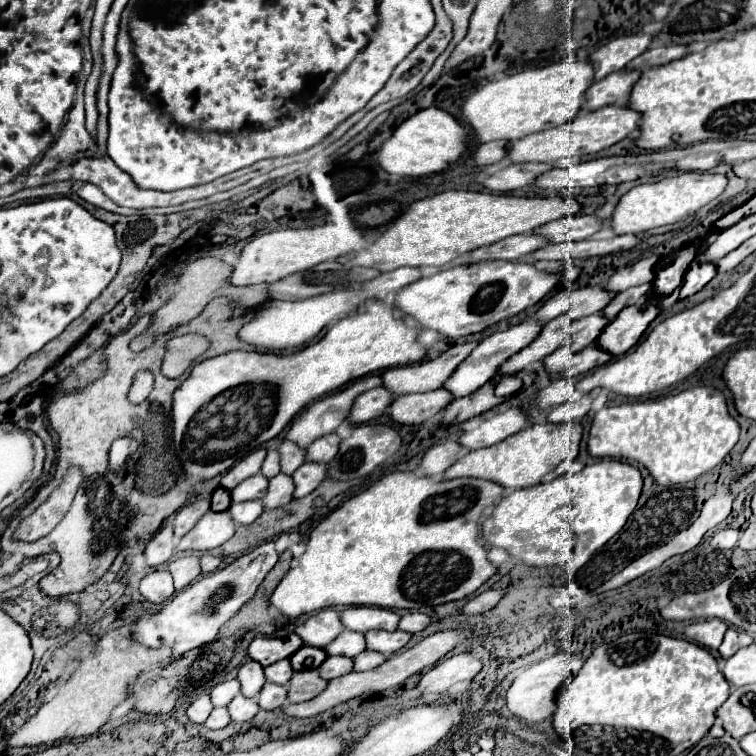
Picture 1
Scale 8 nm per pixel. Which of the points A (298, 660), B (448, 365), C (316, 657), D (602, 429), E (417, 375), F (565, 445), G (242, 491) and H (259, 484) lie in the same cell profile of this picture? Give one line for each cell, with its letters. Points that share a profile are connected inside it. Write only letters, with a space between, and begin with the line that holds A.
A C
B E
D
F
G H

